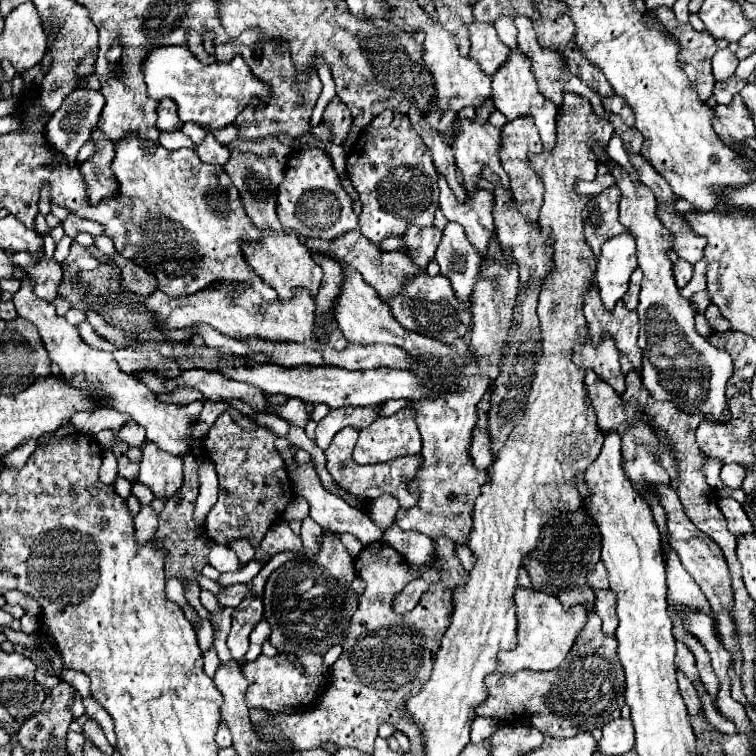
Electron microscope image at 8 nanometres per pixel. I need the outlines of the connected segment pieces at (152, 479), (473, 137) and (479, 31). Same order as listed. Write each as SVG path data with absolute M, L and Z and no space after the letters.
M147 442L143 448L143 460L137 482L147 486L157 498L171 498L183 484L183 460Z
M461 120L461 130L455 132L455 164L463 176L465 192L477 192L477 180L483 174L483 168L491 168L501 184L509 190L509 176L501 166L499 158L501 148L501 130L489 122L479 124L475 120Z
M473 22L469 24L471 32L471 58L479 62L481 70L493 76L509 56L509 48L497 38L497 32L491 24Z

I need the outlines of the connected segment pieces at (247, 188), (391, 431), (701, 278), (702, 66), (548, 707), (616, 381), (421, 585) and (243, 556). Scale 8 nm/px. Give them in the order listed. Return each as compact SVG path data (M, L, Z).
M229 149L229 152L229 162L223 168L229 174L231 182L237 186L241 200L245 204L247 216L261 230L281 232L283 226L281 226L281 222L277 222L277 190L279 190L279 184L283 182L283 176L285 176L283 164L277 164L275 160L265 160L264 157L253 156L251 152L242 153L233 149Z
M409 408L387 418L377 418L369 428L359 432L353 458L359 464L387 462L407 454L421 452L421 434Z
M701 259L694 265L693 276L687 286L680 289L680 294L691 301L693 294L706 289L707 260Z
M655 8L649 12L651 18L657 18L659 24L665 28L669 36L673 36L679 42L679 66L691 80L691 88L697 90L699 98L707 100L713 94L715 78L711 72L711 58L717 52L715 38L707 32L697 32L691 28L691 24L677 24L673 20L671 8Z
M591 612L589 622L585 628L579 632L573 650L565 658L565 664L553 672L533 672L533 670L521 670L513 676L501 676L495 674L497 678L493 680L493 692L487 694L487 700L477 706L477 716L491 716L499 720L501 724L531 724L539 728L543 734L549 732L551 736L557 738L569 738L577 732L593 732L595 728L603 728L609 720L615 720L621 716L623 708L623 690L625 690L625 676L621 662L617 660L617 640L613 636L603 636L601 632L601 618Z
M603 340L597 348L589 342L573 354L573 362L583 370L593 370L599 380L607 382L619 396L625 392L625 376L619 368L619 354L613 340Z
M413 566L415 570L419 570L419 572L423 572L417 580L413 580L413 582L409 582L395 598L393 598L393 610L397 612L397 614L405 614L405 612L411 611L419 602L423 592L431 586L431 584L435 584L435 582L439 582L441 578L439 578L439 574L437 572L433 572L433 570L421 570L421 568L417 568L417 566Z
M245 538L235 540L235 542L231 544L231 550L235 552L242 565L247 564L254 558L255 549L249 544L249 540L245 540Z

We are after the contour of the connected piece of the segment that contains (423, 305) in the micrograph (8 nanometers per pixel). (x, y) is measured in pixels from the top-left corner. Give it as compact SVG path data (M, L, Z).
M424 273L407 278L403 282L403 288L393 292L387 304L391 308L391 314L403 328L421 332L423 336L429 336L435 340L453 342L455 338L461 338L467 332L471 322L471 316L459 306L449 279L441 275L431 277Z

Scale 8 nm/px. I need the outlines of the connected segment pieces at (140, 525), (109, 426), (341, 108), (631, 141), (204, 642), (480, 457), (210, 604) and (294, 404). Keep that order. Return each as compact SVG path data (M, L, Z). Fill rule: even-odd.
M147 504L141 508L141 512L135 516L135 538L137 540L151 540L151 536L155 534L157 528L157 514L153 512L153 508Z
M93 408L89 412L75 412L71 416L73 428L83 434L97 434L101 430L119 430L121 424L127 420L129 420L127 416L121 416L119 412L107 408Z
M333 98L321 118L321 124L331 130L331 138L333 144L343 144L343 140L347 138L347 134L351 132L351 125L353 124L353 117L351 112L345 108L345 104L341 104L337 98Z
M627 126L625 128L615 128L615 134L623 140L623 146L625 146L627 152L639 154L643 140L641 140L641 134L635 128L627 128Z
M198 618L200 629L197 632L198 644L201 650L204 652L213 646L214 630L212 624L206 619Z
M479 412L477 414L477 428L473 430L473 444L471 444L471 458L473 458L473 466L477 470L487 470L493 454L491 454L491 436L489 436L489 422L487 422L487 414Z
M201 590L200 602L210 613L218 613L221 610L217 598L207 590Z
M289 398L283 406L275 406L275 412L277 412L283 420L287 420L287 422L291 422L291 424L295 424L295 426L305 428L305 424L307 424L307 412L305 412L303 400Z

